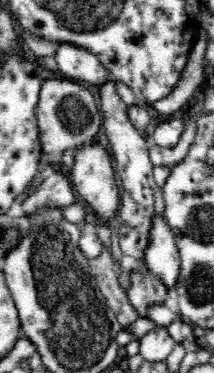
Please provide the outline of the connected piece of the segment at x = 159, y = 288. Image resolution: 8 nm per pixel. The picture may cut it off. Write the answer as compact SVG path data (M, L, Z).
M140 261L136 267L131 269L129 279L131 284L130 288L126 289L126 293L140 318L147 318L146 305L148 303L164 305L167 301L166 286L146 270L144 261Z

